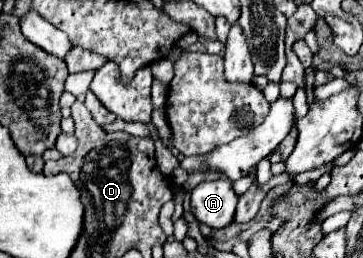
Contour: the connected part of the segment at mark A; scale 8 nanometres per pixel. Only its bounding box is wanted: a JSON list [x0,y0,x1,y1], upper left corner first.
[190,178,238,228]

